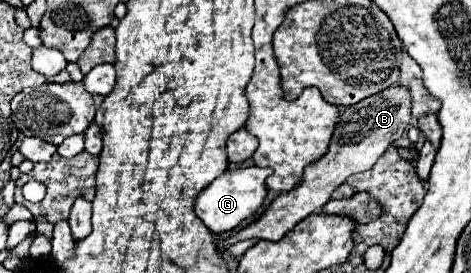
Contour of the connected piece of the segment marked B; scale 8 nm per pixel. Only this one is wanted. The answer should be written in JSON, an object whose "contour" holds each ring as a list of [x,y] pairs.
{"contour":[[[391,85],[377,95],[371,95],[351,107],[345,107],[345,111],[339,115],[339,121],[335,125],[327,155],[323,155],[315,163],[309,163],[303,171],[301,183],[295,189],[279,193],[259,219],[255,219],[251,225],[227,237],[223,243],[229,247],[241,239],[279,241],[301,219],[305,219],[311,213],[317,213],[331,199],[335,187],[345,183],[345,179],[351,173],[371,169],[375,161],[383,155],[383,151],[401,137],[409,119],[411,119],[411,93],[399,85]]]}

